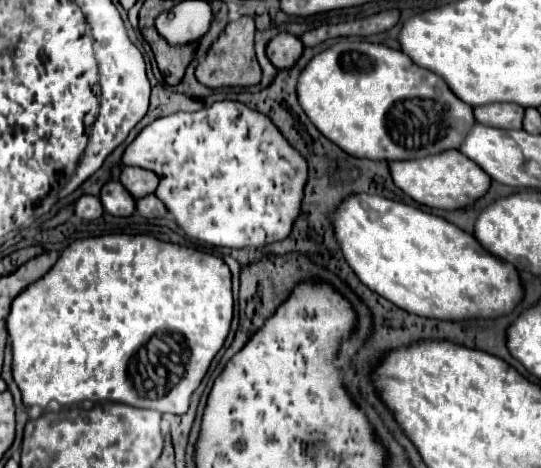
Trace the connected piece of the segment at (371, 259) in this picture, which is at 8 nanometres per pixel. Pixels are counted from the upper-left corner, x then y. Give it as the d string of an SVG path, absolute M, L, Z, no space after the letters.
M366 193L346 197L330 217L342 253L360 281L408 313L440 321L496 319L512 313L524 297L518 269L512 263L494 257L476 241L474 235L462 231L442 217Z

